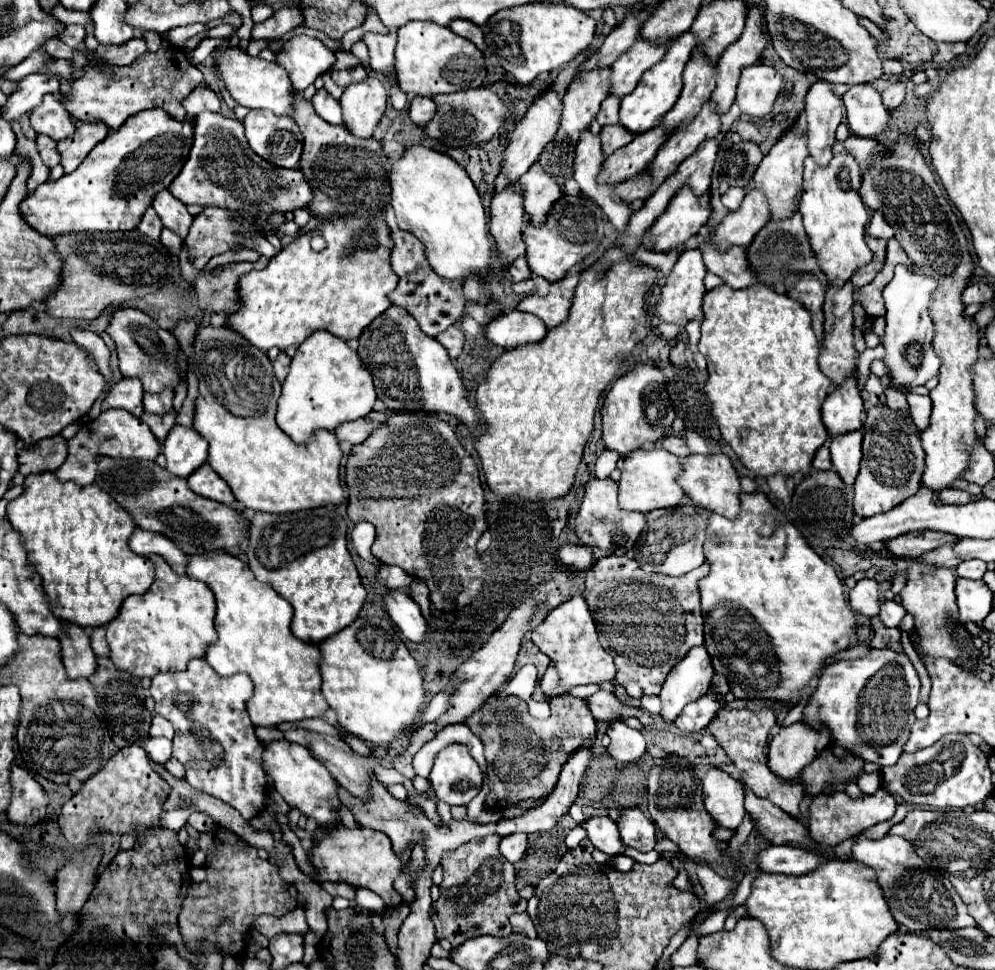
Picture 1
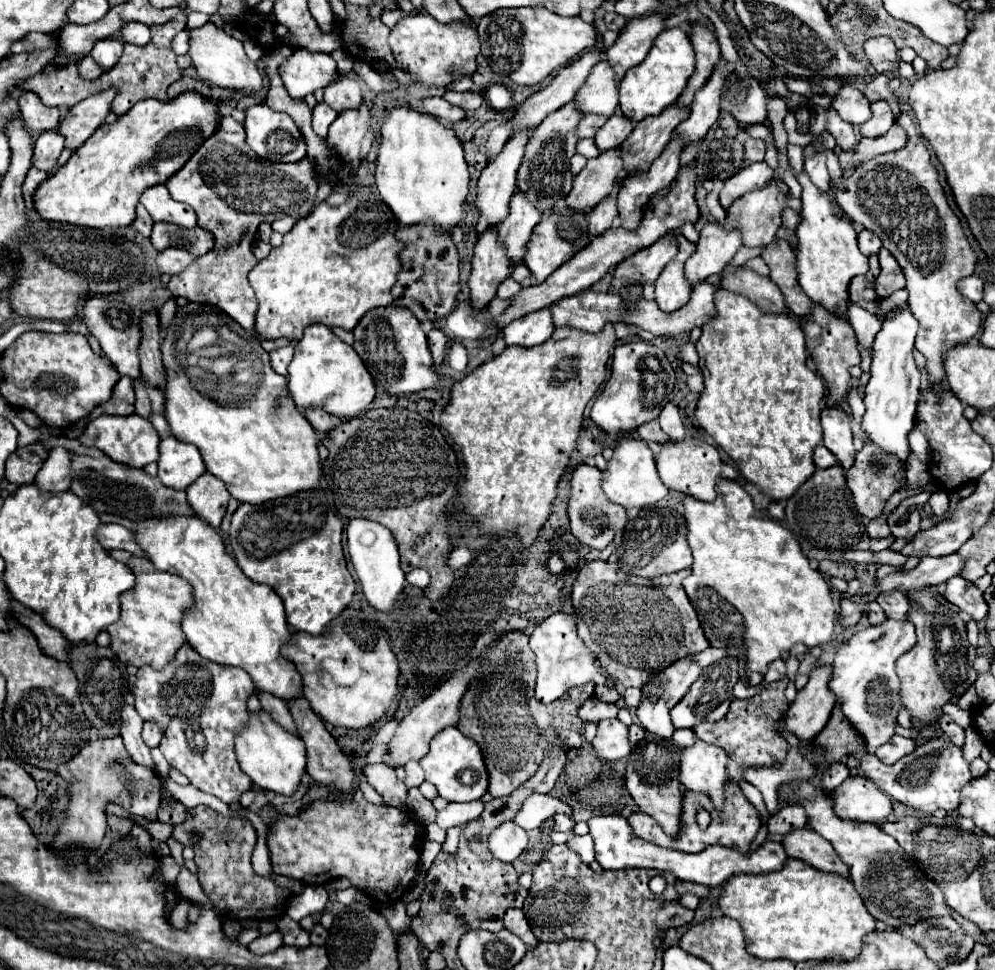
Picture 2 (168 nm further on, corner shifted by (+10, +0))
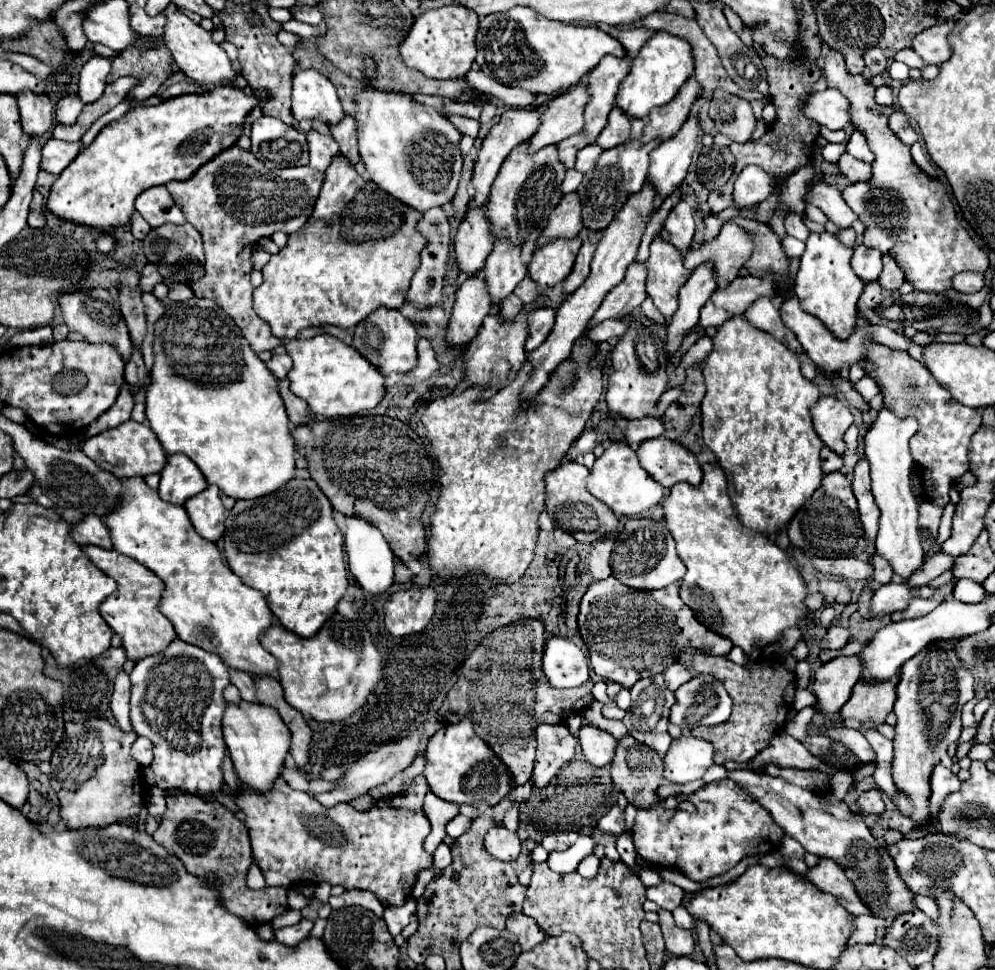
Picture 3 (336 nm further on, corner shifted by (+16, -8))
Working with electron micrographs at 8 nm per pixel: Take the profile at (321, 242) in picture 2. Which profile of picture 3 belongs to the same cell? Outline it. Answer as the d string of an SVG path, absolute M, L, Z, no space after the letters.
M342 155L336 157L324 175L320 197L308 223L298 233L292 233L288 245L266 263L262 273L264 283L254 289L254 311L272 327L276 337L294 339L300 329L324 323L354 329L382 305L388 309L400 309L404 305L410 279L420 265L420 251L428 245L428 239L422 239L416 231L422 213L404 207L404 203L380 189L364 189L364 185L366 181L354 167Z

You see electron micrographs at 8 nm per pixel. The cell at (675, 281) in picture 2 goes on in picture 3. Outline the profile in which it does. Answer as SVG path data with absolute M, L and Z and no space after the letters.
M654 237L650 245L650 257L646 259L648 267L648 283L646 291L652 297L654 305L662 311L664 317L672 317L678 309L678 289L688 279L684 269L684 257L670 245Z

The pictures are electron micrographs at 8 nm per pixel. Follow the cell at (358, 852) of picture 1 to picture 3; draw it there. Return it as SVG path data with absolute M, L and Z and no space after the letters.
M422 775L414 777L408 795L398 795L392 799L382 799L378 803L386 803L382 807L372 807L370 811L356 811L348 803L340 803L332 809L320 805L310 793L292 789L282 777L276 781L276 787L268 791L268 795L260 795L250 787L240 787L234 795L238 809L244 813L244 823L248 827L248 835L252 841L254 863L260 867L266 885L282 885L292 887L294 883L308 881L318 885L322 881L330 885L342 885L344 889L368 889L372 891L386 907L402 907L406 899L412 895L412 887L416 885L418 873L430 869L436 875L442 875L442 869L434 867L434 859L424 851L422 843L430 833L430 821L422 809L424 795L428 793L428 783Z

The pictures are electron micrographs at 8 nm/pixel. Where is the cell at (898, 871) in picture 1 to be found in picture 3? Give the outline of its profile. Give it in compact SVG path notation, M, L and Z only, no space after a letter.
M736 769L730 771L728 777L732 777L740 789L748 791L752 799L772 815L774 823L780 825L786 835L796 839L808 853L836 861L844 869L846 877L852 879L856 891L864 903L870 905L876 917L892 921L896 915L916 909L912 903L912 891L908 891L900 879L888 851L872 837L862 815L850 811L844 801L838 801L834 795L816 795L784 779L752 769Z

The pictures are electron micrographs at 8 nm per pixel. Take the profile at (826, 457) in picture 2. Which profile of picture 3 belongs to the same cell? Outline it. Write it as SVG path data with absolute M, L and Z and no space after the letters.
M822 447L820 457L822 457L822 471L824 471L824 473L840 471L840 469L842 469L842 465L844 465L842 457L840 457L840 455L836 455L836 453L834 453L832 449L828 449L828 447Z

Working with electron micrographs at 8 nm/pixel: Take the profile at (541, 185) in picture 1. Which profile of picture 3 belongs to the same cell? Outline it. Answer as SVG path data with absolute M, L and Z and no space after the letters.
M496 241L484 265L484 281L488 281L488 295L496 315L500 303L514 291L514 287L528 275L528 267L520 257L520 247Z

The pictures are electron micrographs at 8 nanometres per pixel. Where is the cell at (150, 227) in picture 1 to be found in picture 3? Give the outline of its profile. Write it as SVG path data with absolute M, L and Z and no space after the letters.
M136 211L134 215L132 215L132 219L130 219L130 231L132 231L132 235L136 237L136 239L144 239L146 235L148 235L148 231L150 231L150 225L144 221L144 217Z

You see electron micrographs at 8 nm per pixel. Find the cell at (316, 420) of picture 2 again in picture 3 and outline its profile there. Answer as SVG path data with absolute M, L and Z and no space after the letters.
M288 379L278 381L278 391L280 391L280 397L282 397L284 405L286 405L286 413L288 413L288 419L292 421L292 425L308 423L308 405L300 397L292 395Z

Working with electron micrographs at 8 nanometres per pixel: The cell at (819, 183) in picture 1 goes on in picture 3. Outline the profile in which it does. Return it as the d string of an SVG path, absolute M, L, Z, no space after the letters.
M810 233L794 283L794 295L800 299L800 307L816 315L838 339L848 339L852 327L856 327L856 303L864 289L864 281L850 267L850 257L852 249L844 247L832 233Z

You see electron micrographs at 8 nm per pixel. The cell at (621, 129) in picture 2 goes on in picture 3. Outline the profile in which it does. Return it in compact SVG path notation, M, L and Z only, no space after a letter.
M614 105L614 109L610 111L608 117L608 125L604 127L604 131L598 137L598 145L602 149L612 149L620 143L624 143L630 137L630 119L624 115L624 111L620 111L620 107Z

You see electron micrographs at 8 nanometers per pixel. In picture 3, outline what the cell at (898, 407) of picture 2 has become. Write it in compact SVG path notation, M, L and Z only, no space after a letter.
M884 407L864 437L866 459L870 461L872 467L872 493L882 513L880 531L876 537L876 551L890 563L892 571L902 579L908 579L924 565L924 551L918 535L918 501L912 495L912 479L910 479L912 457L908 441L914 433L916 433L916 419L912 417L900 419Z

